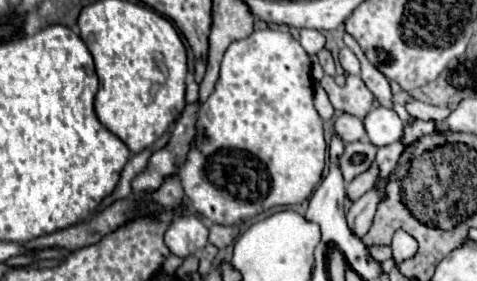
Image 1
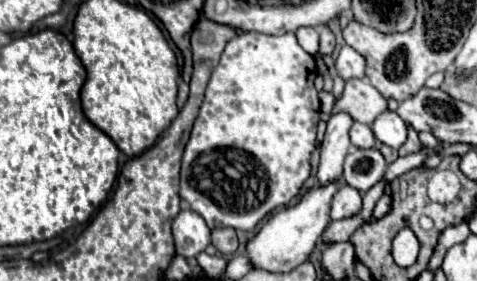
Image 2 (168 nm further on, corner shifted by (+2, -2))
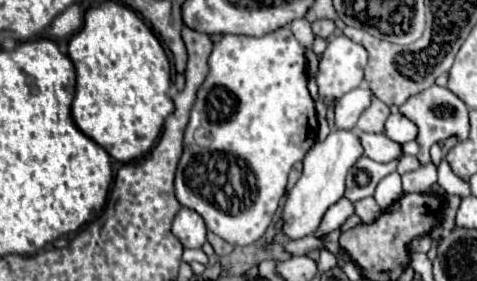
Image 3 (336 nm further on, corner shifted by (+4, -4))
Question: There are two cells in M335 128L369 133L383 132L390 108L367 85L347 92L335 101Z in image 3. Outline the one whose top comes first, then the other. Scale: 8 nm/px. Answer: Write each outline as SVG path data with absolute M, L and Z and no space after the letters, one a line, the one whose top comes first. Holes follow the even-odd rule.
M363 84L363 86L347 92L338 101L335 101L336 106L333 108L335 111L335 128L355 131L362 112L371 104L371 96L373 96L372 90Z
M371 96L371 104L362 112L357 122L357 131L379 133L383 132L384 124L390 114L390 108L376 96Z

